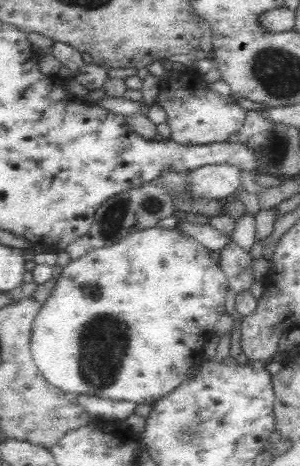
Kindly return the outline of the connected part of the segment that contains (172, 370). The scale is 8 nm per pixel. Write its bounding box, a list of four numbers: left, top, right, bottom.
[30,228,229,404]

